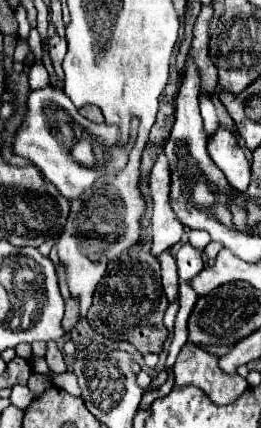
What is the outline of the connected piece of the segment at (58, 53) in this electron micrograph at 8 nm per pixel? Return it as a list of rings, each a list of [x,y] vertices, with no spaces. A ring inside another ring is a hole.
[[[57,34],[49,38],[49,54],[51,54],[51,62],[53,62],[53,68],[55,68],[55,74],[59,78],[63,78],[63,70],[61,70],[61,62],[65,58],[65,52],[67,52],[67,42],[63,38],[59,38]]]

